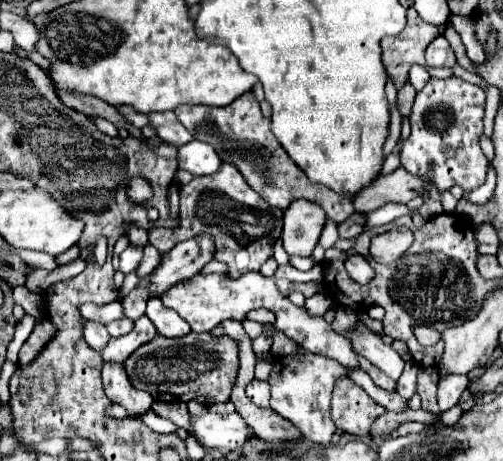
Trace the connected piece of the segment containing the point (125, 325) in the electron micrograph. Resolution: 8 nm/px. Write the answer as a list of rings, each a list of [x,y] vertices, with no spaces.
[[[121,318],[121,320],[115,320],[115,322],[111,322],[109,326],[107,326],[107,330],[109,330],[109,334],[111,336],[125,336],[127,332],[131,332],[131,328],[133,328],[133,322],[131,320],[127,320],[127,318]]]

